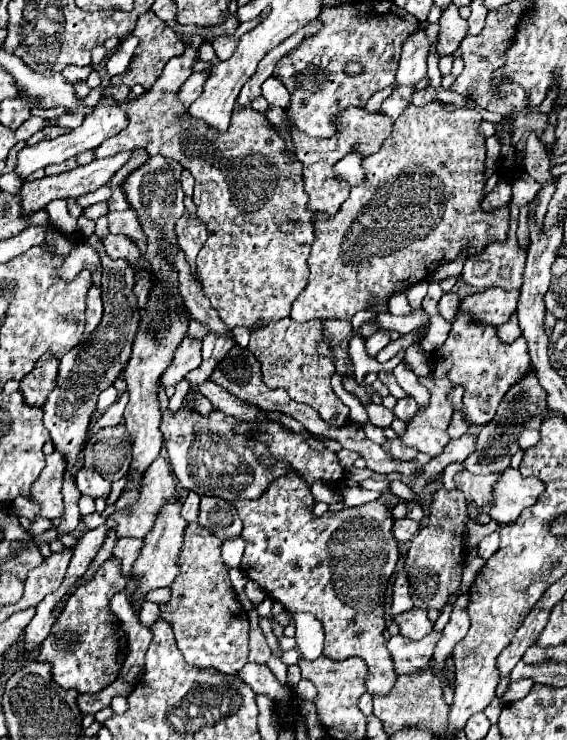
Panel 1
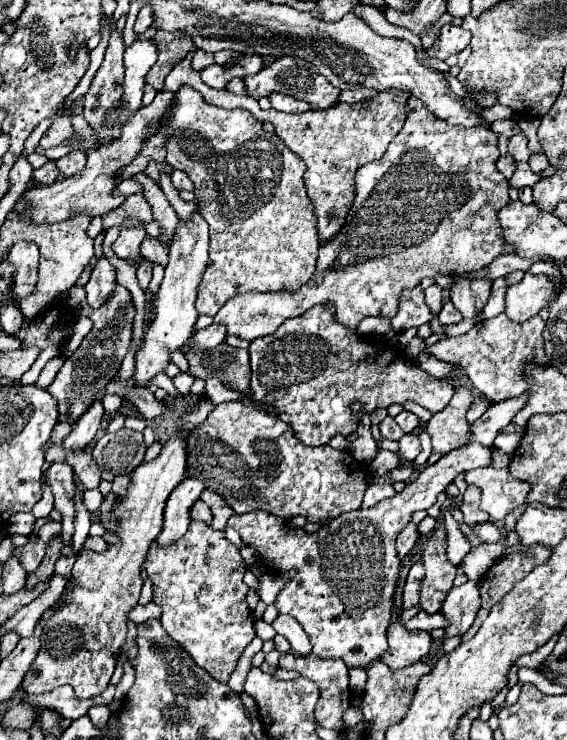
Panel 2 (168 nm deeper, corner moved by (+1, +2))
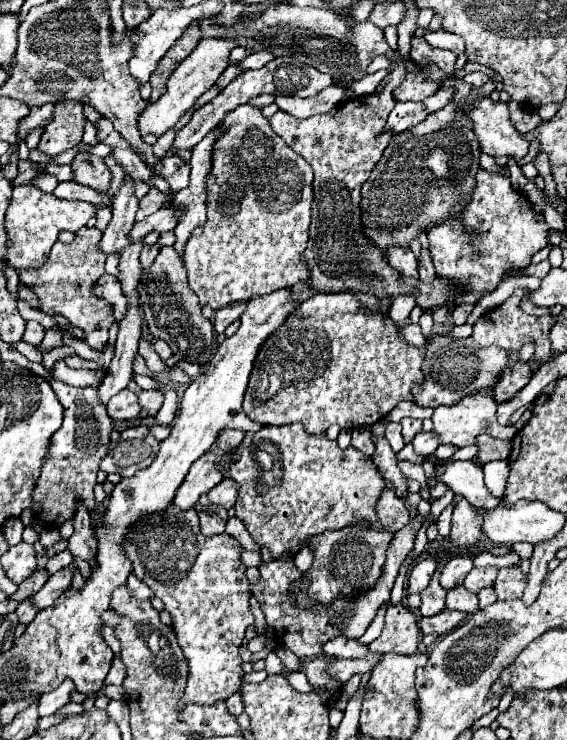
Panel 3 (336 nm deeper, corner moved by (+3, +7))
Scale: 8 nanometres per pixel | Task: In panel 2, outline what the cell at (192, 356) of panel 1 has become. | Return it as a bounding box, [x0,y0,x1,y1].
[193,324,227,350]

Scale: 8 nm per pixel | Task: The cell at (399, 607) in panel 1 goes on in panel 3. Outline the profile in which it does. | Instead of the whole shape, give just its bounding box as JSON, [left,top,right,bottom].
[407,557,435,593]

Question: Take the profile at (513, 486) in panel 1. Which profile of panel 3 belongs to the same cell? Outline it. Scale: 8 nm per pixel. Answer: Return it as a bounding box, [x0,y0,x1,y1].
[435,461,501,509]

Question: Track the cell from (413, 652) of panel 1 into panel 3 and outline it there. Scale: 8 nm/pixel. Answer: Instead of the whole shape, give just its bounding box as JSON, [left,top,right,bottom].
[369,605,421,655]

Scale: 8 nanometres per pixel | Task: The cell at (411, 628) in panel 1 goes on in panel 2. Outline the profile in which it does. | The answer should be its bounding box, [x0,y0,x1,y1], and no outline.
[407,610,445,632]

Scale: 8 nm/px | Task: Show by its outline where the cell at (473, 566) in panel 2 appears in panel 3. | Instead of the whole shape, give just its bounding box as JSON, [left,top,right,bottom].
[441,555,473,589]

